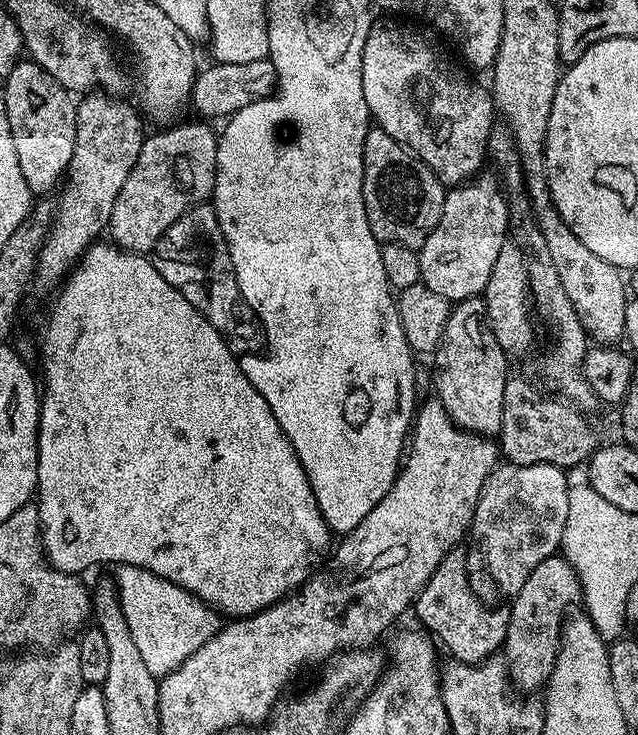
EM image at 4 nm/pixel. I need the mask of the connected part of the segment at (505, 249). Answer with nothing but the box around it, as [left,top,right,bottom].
[482,244,536,358]

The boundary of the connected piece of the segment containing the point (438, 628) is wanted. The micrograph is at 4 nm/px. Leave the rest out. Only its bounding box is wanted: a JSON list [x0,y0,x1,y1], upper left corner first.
[414,550,508,664]

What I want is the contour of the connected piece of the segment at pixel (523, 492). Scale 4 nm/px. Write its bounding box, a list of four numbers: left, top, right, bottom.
[471,463,568,598]

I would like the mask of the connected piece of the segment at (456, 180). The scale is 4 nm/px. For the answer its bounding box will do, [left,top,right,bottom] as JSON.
[362,23,494,186]

